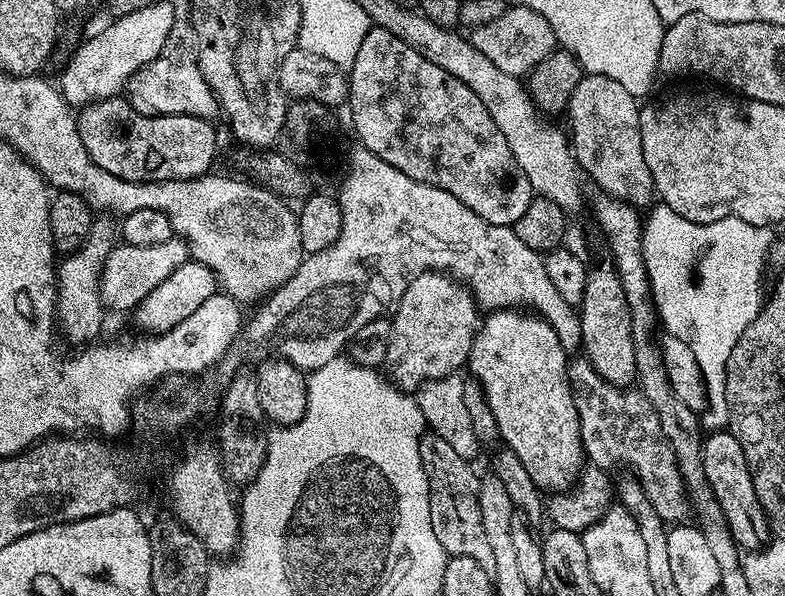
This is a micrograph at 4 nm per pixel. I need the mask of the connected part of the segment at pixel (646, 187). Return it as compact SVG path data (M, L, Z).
M584 74L568 99L566 117L572 150L583 175L587 179L589 176L601 188L599 191L603 195L644 210L653 203L654 189L650 166L646 166L642 154L640 109L637 97L632 96L621 83L614 82L613 78Z

